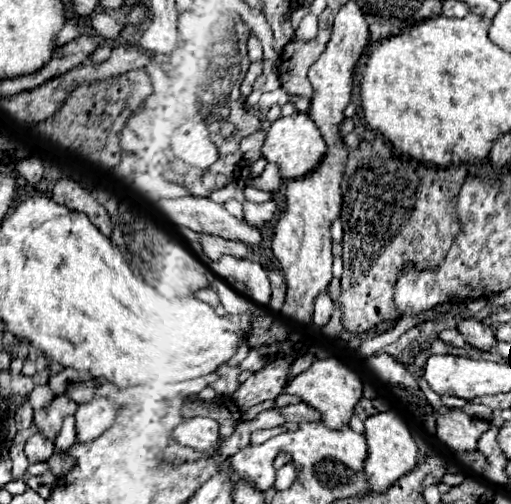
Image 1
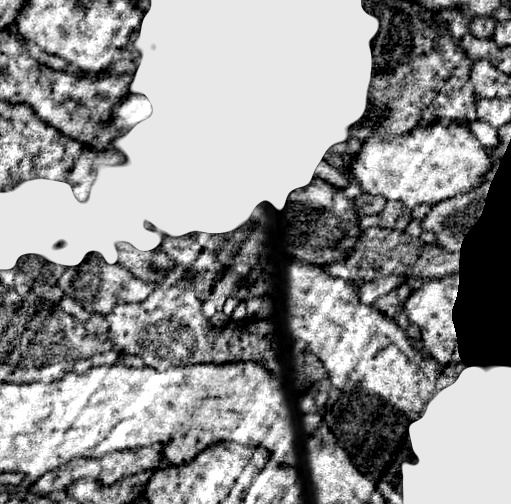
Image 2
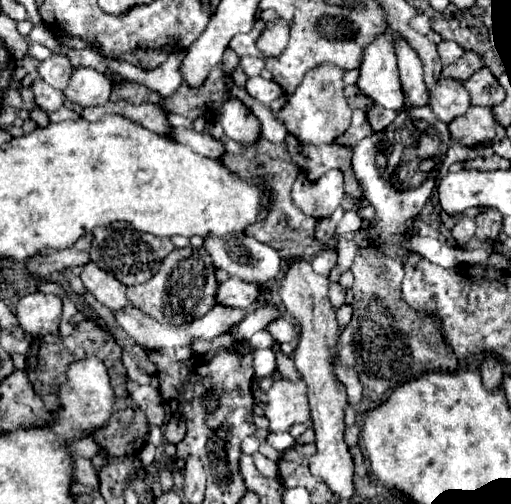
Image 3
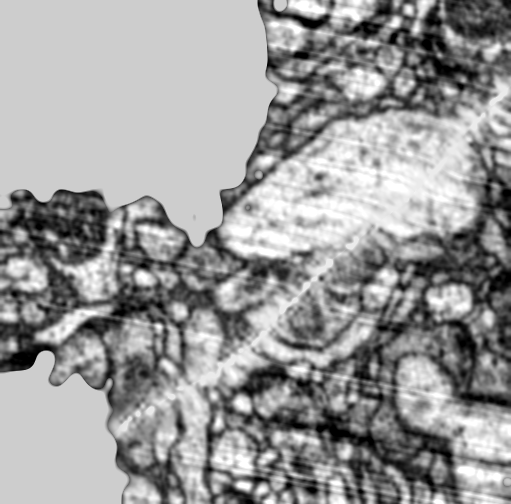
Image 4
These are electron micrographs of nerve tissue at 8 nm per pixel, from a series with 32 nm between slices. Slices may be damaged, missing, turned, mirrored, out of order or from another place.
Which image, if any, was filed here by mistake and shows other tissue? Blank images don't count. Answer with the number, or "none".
2

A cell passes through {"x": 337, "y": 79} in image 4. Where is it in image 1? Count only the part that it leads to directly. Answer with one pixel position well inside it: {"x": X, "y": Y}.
{"x": 93, "y": 419}

